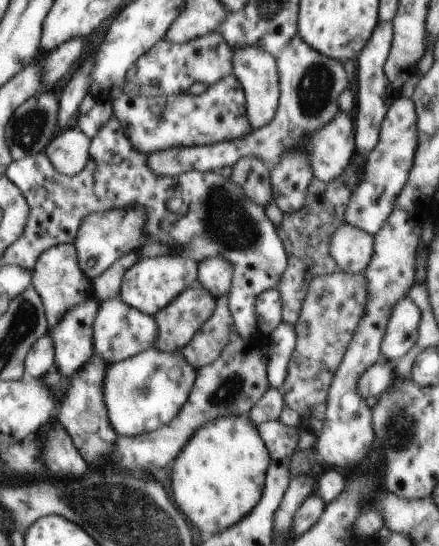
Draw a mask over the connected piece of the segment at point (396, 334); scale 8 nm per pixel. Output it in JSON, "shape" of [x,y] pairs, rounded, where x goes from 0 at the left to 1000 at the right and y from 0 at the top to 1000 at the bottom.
{"shape":[[[932,540],[902,551],[866,632],[875,659],[900,665],[943,634],[952,619],[952,590],[957,590],[957,564]]]}

